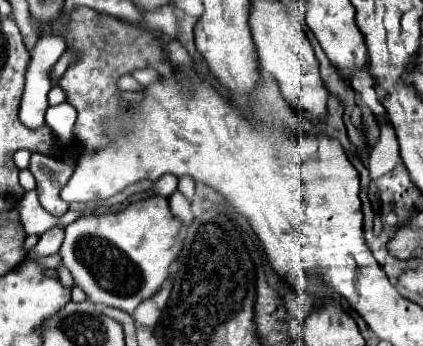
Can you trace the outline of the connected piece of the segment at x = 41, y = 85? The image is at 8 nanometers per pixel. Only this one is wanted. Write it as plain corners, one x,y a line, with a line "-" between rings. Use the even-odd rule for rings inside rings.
44,34
32,48
32,58
26,72
26,88
20,106
20,120
26,128
42,128
48,108
46,96
52,88
50,70
66,50
62,34

